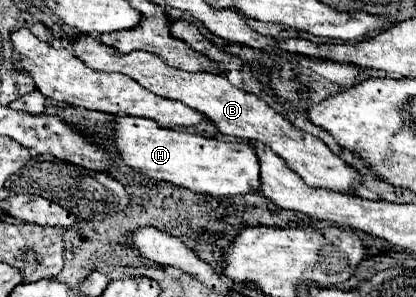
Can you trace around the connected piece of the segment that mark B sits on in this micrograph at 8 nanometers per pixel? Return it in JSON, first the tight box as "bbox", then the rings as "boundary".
{"bbox":[72,34,360,192],"boundary":[[[78,34],[72,38],[72,54],[80,58],[86,66],[98,72],[120,72],[142,84],[146,90],[184,102],[192,110],[200,112],[204,118],[208,118],[222,134],[226,136],[236,136],[244,140],[254,140],[266,144],[274,154],[284,158],[290,170],[294,170],[308,186],[320,186],[320,188],[330,188],[330,190],[340,190],[340,192],[350,192],[350,184],[358,182],[360,176],[356,170],[352,170],[348,164],[344,164],[342,158],[330,152],[330,148],[314,138],[312,134],[306,134],[298,130],[296,126],[290,126],[286,118],[278,116],[274,108],[270,108],[266,102],[262,102],[258,96],[248,94],[228,82],[226,76],[222,74],[212,74],[212,72],[182,72],[178,68],[166,66],[156,54],[150,52],[130,52],[130,54],[118,54],[114,48],[98,42],[98,38],[90,34]]]}

